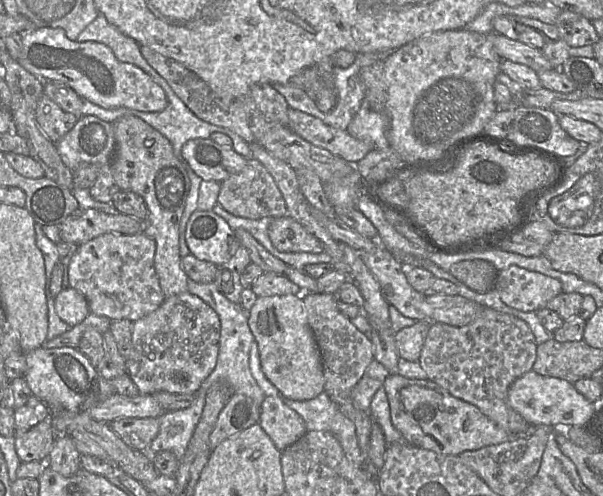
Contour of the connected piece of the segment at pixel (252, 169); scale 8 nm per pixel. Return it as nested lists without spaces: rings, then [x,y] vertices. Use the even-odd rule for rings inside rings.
[[[249,158],[242,171],[221,184],[218,204],[236,217],[247,219],[277,218],[287,215],[287,206],[281,191],[269,171],[257,160]]]

